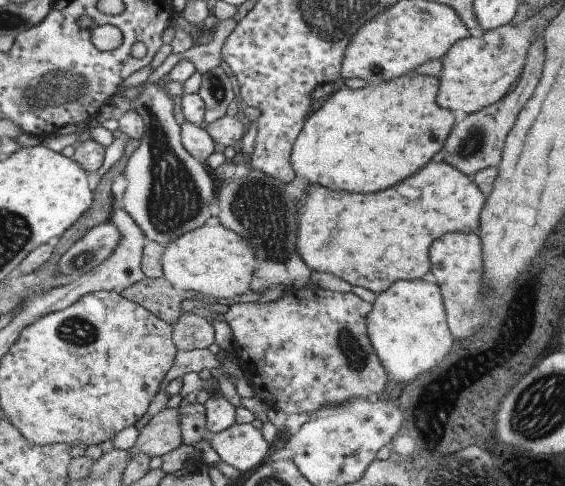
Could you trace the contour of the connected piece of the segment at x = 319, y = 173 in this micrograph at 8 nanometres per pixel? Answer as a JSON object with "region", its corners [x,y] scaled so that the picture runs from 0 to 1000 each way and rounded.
{"region":[[[722,148],[719,156],[704,156],[701,165],[669,177],[651,173],[634,185],[609,181],[588,193],[588,202],[545,243],[538,272],[524,292],[517,333],[527,362],[542,366],[549,383],[577,383],[584,391],[609,391],[612,399],[680,395],[683,387],[701,383],[701,374],[726,366],[726,358],[733,362],[786,305],[800,272],[804,230],[772,214],[775,173],[779,165],[768,156],[733,156],[733,148]]]}

